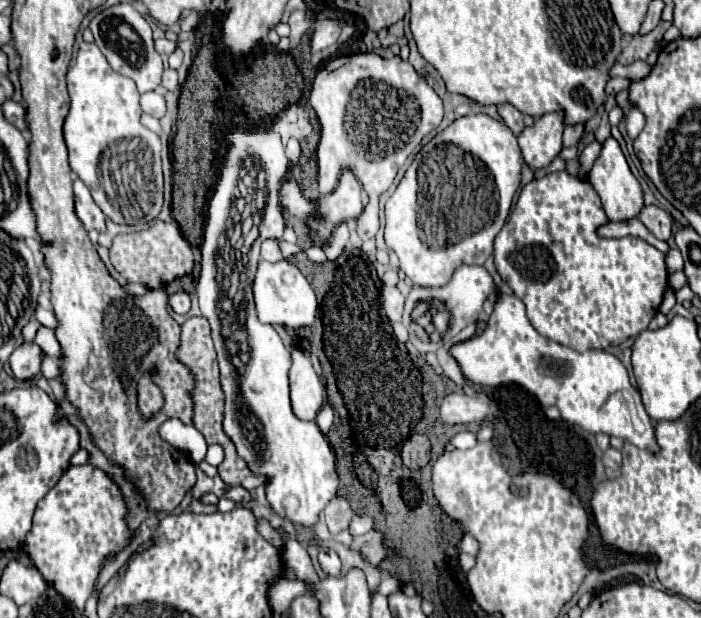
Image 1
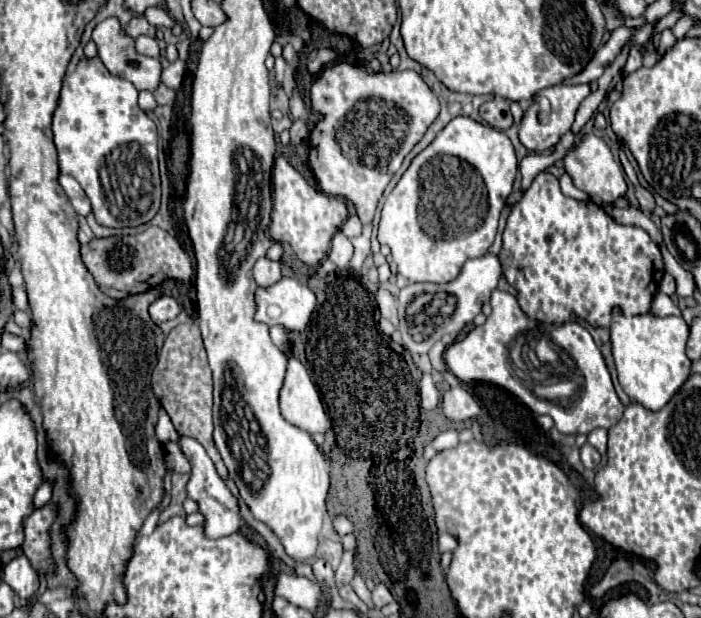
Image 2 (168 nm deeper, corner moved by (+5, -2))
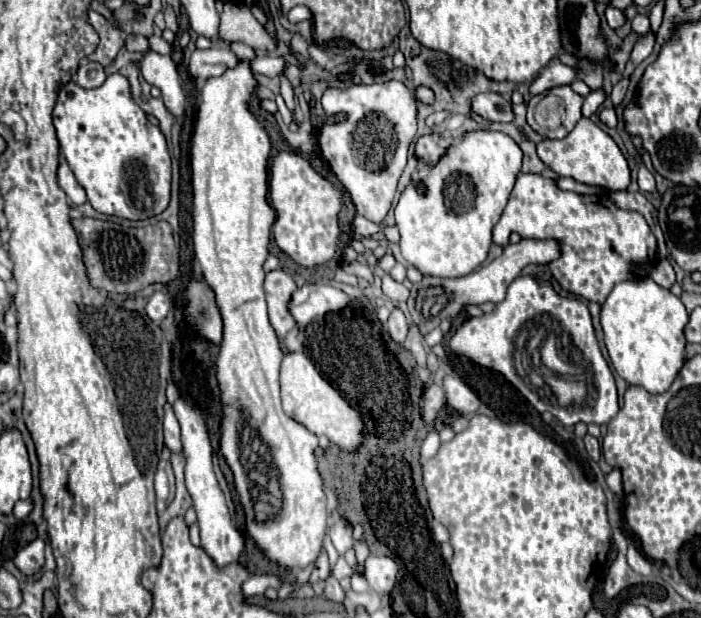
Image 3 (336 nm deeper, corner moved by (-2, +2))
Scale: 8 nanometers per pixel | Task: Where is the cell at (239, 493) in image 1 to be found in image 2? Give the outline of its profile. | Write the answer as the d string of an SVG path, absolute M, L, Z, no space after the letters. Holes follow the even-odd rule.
M180 436L180 450L184 452L184 456L188 458L192 470L190 470L190 480L186 484L186 492L188 496L198 504L198 510L204 514L204 536L206 538L222 538L228 534L238 532L240 528L240 516L238 516L238 502L236 498L230 494L230 490L226 488L224 480L218 476L210 456L206 454L204 446L200 442L196 442L194 438L188 436Z

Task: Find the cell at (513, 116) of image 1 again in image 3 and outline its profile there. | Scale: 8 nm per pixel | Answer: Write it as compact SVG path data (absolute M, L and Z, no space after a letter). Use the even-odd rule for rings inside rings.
M479 94L471 106L473 112L487 122L513 122L511 102L501 94Z

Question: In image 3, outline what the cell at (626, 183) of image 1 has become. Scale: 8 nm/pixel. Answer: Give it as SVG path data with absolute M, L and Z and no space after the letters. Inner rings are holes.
M581 118L563 140L543 140L537 146L537 154L559 176L569 176L589 186L601 186L607 190L627 190L631 182L629 166L619 146L589 118Z

